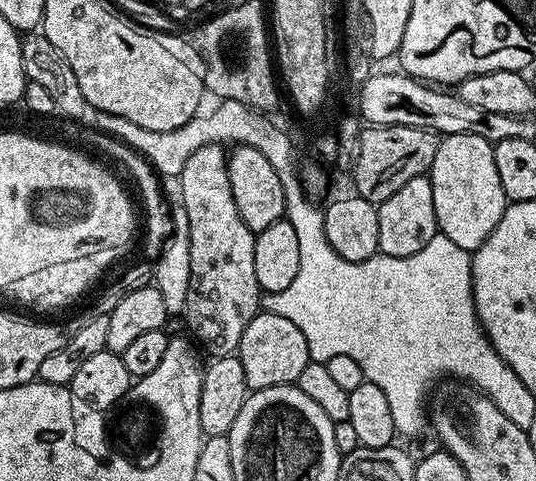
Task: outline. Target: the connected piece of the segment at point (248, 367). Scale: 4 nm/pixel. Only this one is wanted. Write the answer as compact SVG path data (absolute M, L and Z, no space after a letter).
M261 311L254 319L250 319L242 332L238 356L242 371L246 371L246 384L252 391L295 383L298 375L302 375L302 367L306 367L310 359L306 335L302 335L302 331L298 331L290 319L282 319L282 315L267 311Z

